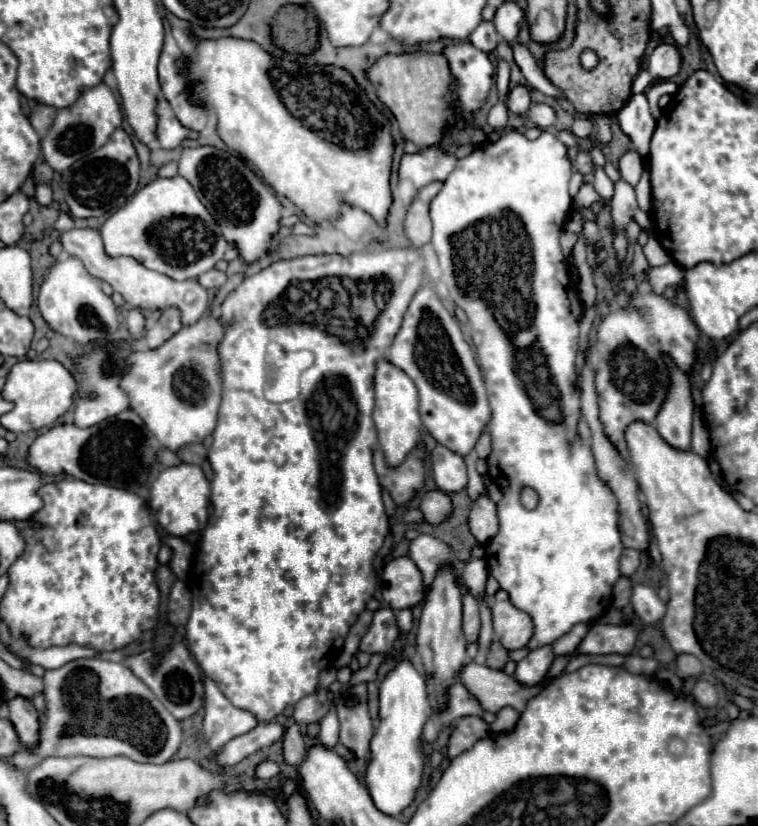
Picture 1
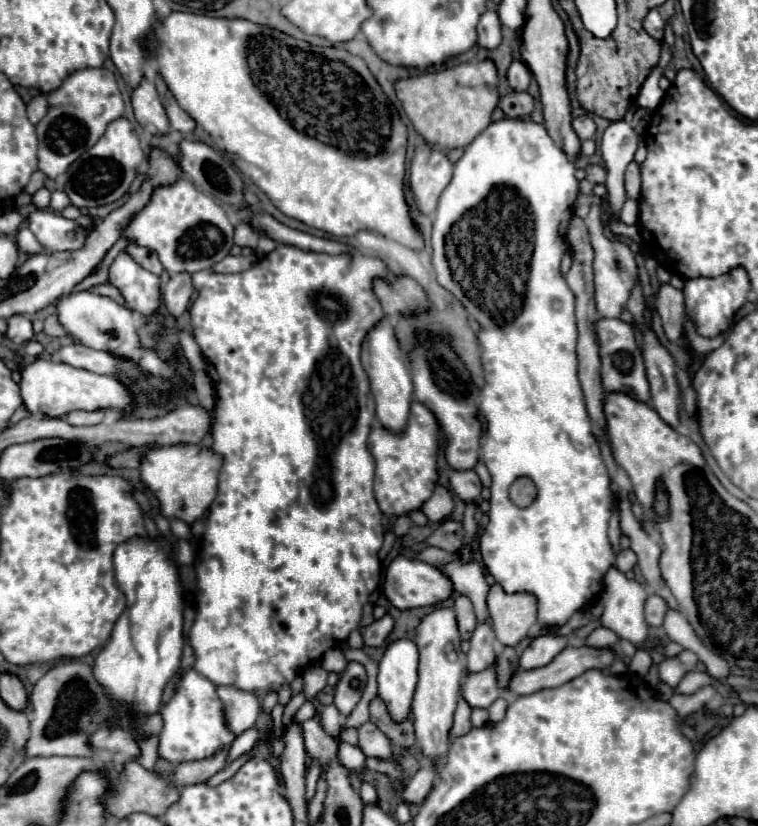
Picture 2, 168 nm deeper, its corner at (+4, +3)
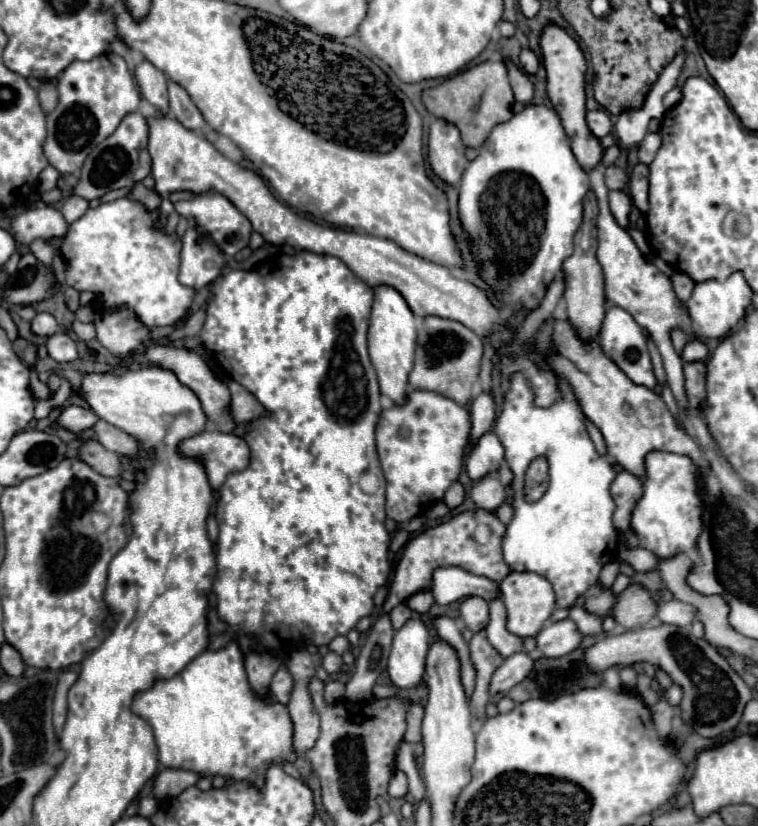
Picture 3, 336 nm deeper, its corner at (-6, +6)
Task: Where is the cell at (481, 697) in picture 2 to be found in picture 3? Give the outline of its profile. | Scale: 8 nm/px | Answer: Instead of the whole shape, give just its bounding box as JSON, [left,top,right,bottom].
[491,652,535,696]

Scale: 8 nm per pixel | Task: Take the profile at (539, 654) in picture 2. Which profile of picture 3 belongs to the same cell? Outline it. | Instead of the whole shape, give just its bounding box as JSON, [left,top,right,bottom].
[537,618,583,658]

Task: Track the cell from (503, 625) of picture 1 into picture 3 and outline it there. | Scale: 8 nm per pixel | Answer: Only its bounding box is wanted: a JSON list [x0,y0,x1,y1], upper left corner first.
[501,572,555,636]

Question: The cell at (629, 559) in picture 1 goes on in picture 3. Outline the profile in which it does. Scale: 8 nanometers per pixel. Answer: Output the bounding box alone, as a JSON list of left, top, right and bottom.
[619,548,659,572]

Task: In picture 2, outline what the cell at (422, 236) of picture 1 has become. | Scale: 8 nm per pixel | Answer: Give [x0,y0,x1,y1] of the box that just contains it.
[409,143,453,217]

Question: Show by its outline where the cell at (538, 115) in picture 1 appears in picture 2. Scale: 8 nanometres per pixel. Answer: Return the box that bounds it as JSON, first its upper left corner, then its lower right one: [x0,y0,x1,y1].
[499,91,535,119]

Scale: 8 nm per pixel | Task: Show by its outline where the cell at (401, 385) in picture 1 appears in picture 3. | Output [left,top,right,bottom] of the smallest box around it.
[369,286,417,404]

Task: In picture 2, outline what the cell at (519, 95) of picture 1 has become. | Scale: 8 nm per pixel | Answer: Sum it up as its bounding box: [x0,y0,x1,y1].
[507,61,531,93]

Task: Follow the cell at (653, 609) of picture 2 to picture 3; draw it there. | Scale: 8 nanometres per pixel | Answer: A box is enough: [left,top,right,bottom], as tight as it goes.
[657,600,695,626]

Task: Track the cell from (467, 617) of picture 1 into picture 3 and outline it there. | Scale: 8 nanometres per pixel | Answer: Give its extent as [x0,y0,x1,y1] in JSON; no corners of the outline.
[461,596,487,632]

